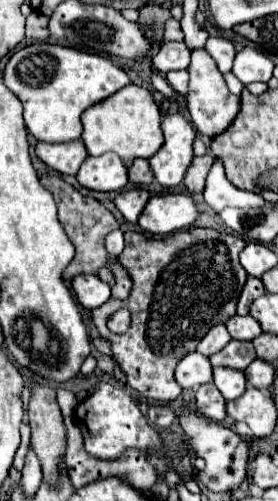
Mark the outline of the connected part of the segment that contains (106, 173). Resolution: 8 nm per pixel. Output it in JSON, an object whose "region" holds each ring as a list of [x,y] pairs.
{"region":[[[103,153],[99,157],[87,157],[85,163],[81,165],[81,169],[77,171],[77,181],[87,187],[87,189],[95,189],[95,191],[119,191],[127,185],[127,169],[121,163],[121,159],[115,153]]]}

